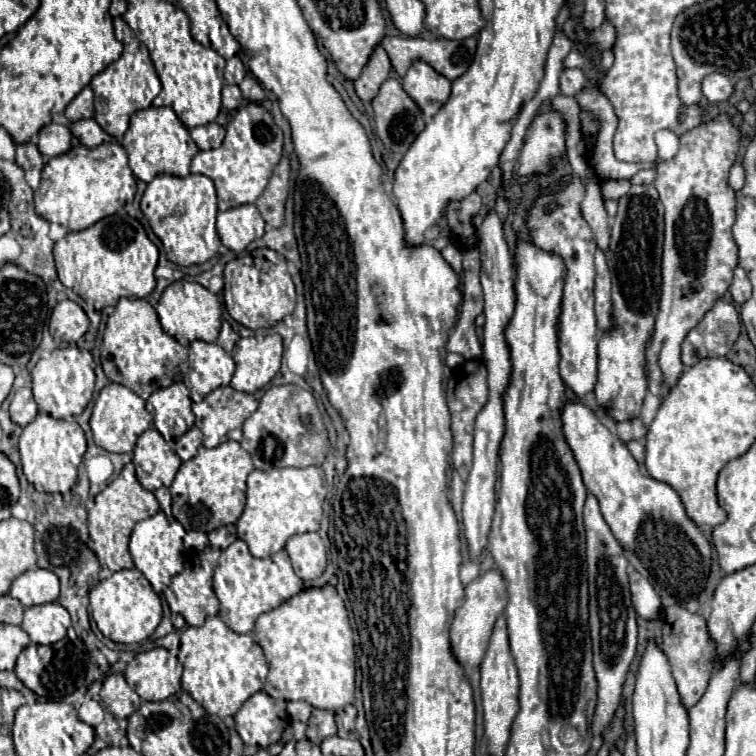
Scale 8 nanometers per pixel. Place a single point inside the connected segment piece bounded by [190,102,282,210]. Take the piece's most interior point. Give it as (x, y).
(240, 168)

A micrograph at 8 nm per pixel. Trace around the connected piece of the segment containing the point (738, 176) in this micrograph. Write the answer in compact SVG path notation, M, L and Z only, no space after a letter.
M734 164L732 170L730 170L730 186L734 190L740 190L742 184L744 184L744 170L742 170L740 164Z

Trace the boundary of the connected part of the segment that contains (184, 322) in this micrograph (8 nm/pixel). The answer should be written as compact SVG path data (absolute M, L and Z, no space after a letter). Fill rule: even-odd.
M176 280L172 282L164 292L162 298L156 306L160 324L166 334L174 336L182 346L192 344L194 340L204 340L204 342L216 342L220 334L220 318L222 318L222 306L220 298L200 286L198 282L184 282Z

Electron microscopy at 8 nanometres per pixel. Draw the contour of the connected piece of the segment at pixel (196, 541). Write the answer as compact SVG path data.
M192 530L192 532L186 532L186 536L184 536L184 544L186 544L188 550L196 550L196 552L200 552L200 550L204 550L204 548L208 546L208 536L206 536L204 532L196 532L196 530Z

